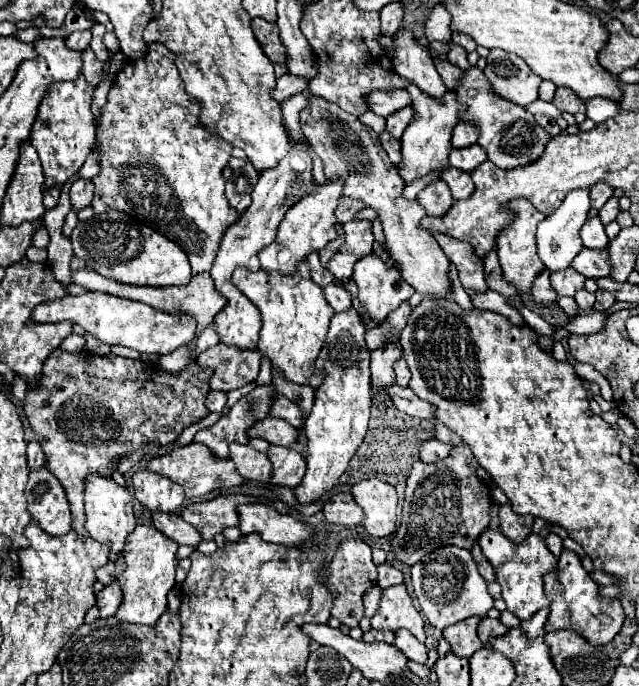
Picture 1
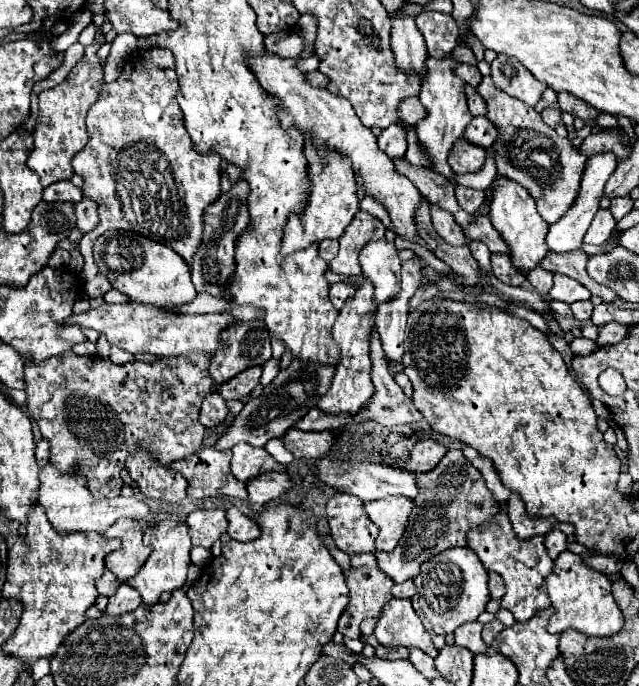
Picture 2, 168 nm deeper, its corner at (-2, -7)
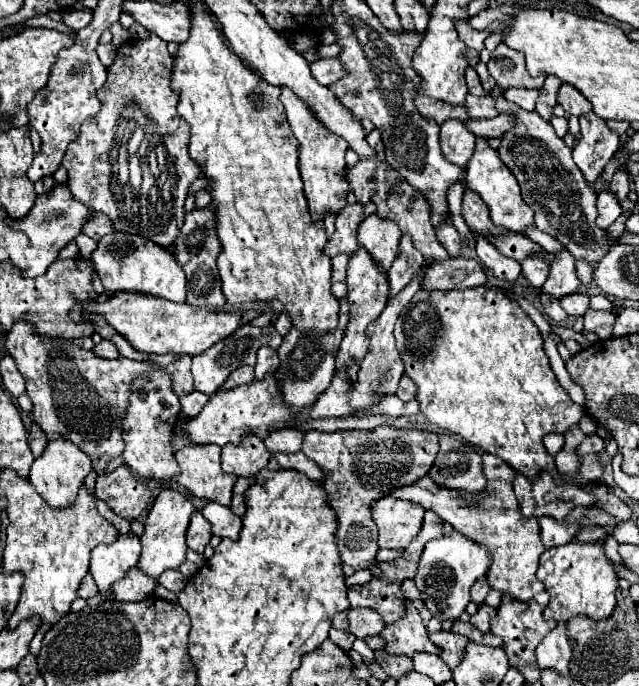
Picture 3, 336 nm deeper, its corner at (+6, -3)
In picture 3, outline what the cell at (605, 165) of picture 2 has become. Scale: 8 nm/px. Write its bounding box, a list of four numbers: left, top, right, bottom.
[573,112,619,188]

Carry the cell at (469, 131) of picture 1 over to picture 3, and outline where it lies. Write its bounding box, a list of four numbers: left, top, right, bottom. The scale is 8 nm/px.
[463,114,513,138]

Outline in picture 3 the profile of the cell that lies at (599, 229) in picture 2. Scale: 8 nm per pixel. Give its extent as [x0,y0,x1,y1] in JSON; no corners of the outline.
[595,190,621,230]

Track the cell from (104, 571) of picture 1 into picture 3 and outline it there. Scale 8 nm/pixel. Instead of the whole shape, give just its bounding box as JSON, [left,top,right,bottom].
[79,576,99,598]

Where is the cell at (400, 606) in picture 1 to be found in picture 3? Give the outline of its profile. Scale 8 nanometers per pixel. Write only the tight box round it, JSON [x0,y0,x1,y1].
[379,602,437,654]

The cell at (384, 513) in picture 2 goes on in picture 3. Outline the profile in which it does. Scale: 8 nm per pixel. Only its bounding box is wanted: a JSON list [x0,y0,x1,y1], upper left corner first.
[371,496,425,548]

